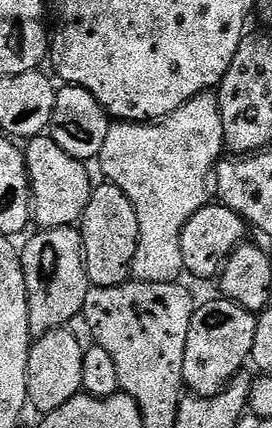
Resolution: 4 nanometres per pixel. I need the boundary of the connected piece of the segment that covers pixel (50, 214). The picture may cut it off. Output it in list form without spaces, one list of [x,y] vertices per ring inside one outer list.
[[[51,136],[30,138],[23,149],[29,177],[32,221],[42,230],[76,227],[87,208],[87,200],[91,200],[95,185],[95,179],[85,167],[88,165],[80,158],[67,156],[67,152],[63,152],[63,148],[59,148]]]

